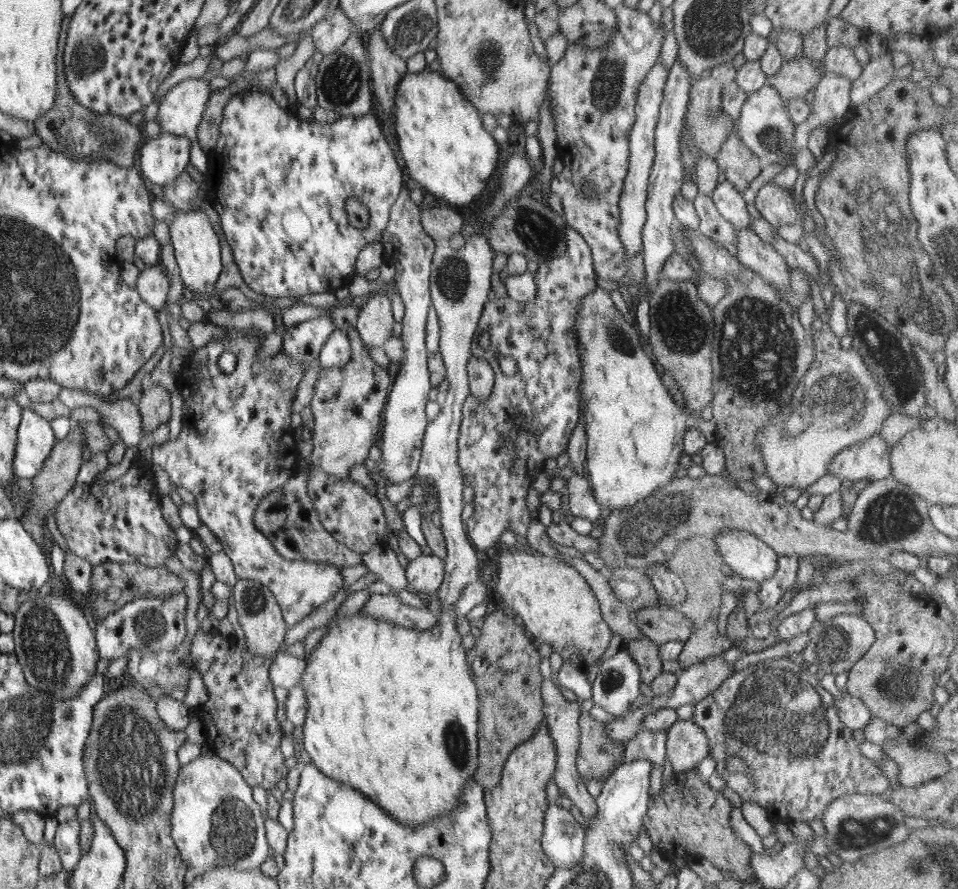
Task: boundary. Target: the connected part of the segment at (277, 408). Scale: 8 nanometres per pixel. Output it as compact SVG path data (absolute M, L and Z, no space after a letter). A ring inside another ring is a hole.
M225 328L228 332L227 340L225 341L210 341L205 346L197 348L194 351L194 354L190 356L189 360L185 362L185 365L188 367L188 372L184 372L184 376L180 376L180 388L182 388L181 392L183 395L183 413L182 413L182 429L178 437L171 440L169 439L167 442L161 445L158 449L153 449L153 457L155 461L158 462L166 472L168 472L168 476L170 476L170 481L172 482L173 488L182 487L185 488L188 492L192 493L195 497L195 507L198 512L198 518L200 518L200 522L202 522L203 526L206 526L210 532L217 536L218 541L222 543L223 552L230 558L232 562L233 568L236 573L236 578L244 579L244 580L257 580L261 582L265 587L268 587L276 597L278 606L281 608L281 614L284 618L284 623L286 623L287 628L294 627L299 622L304 620L305 616L310 616L318 606L322 606L322 604L326 604L330 598L332 598L333 594L336 594L342 586L344 586L344 580L342 579L342 575L340 575L340 569L335 565L331 565L328 563L319 563L319 562L310 562L310 561L296 561L292 562L290 560L286 560L286 558L282 558L278 552L276 552L276 548L274 548L274 544L272 542L268 542L267 536L262 534L260 530L256 530L256 526L254 526L254 513L256 513L256 508L262 500L270 493L276 491L276 489L286 485L290 478L294 477L296 472L298 471L298 450L296 441L291 438L292 435L292 427L290 426L290 418L293 410L291 408L298 408L297 403L294 402L296 400L296 388L298 388L298 382L302 380L302 376L304 376L305 366L303 367L295 358L290 358L284 349L281 349L274 354L270 360L258 360L256 355L260 352L260 348L262 348L262 344L264 341L268 339L268 334L260 331L259 337L253 337L247 333L245 329L236 329L236 328ZM224 350L232 351L237 358L237 363L235 366L235 370L230 373L224 373L220 367L218 367L218 358L220 358L220 354L224 352Z

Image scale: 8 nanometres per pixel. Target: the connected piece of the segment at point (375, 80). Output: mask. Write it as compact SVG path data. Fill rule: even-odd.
M379 28L370 33L368 48L365 48L370 57L371 88L380 104L378 115L389 127L387 132L394 136L398 145L398 137L393 130L393 104L398 84L406 76L407 62L386 44Z

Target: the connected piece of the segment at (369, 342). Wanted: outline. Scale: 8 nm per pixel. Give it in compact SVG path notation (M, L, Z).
M374 293L361 307L355 327L366 346L382 347L393 336L395 321L390 302L385 294Z

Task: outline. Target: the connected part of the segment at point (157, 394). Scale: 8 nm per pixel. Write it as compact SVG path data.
M147 383L140 396L138 410L142 421L143 436L152 434L160 424L170 420L170 394L161 385Z

